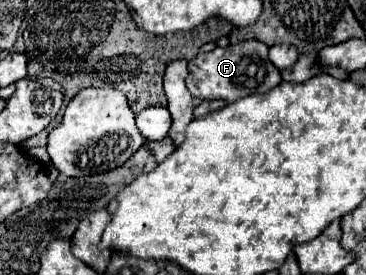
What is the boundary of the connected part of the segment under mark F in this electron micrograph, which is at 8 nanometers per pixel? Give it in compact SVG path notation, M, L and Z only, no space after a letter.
M244 41L238 45L216 47L210 53L200 53L188 63L186 85L194 97L224 99L226 103L238 101L252 93L266 93L282 81L280 71L268 59L268 45L262 41Z

